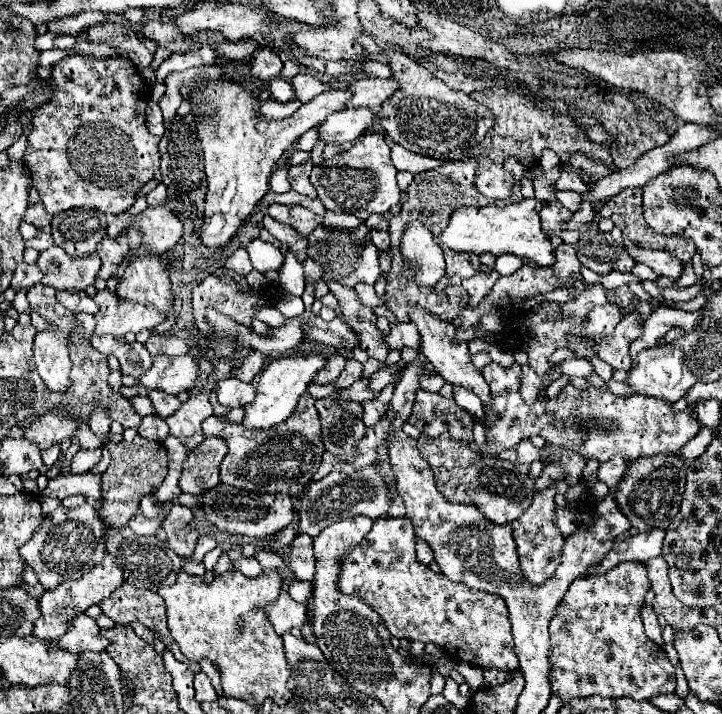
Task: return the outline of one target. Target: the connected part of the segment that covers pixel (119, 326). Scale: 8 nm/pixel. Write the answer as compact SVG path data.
M98 291L94 295L94 301L98 303L96 329L94 335L112 335L112 337L124 337L126 333L140 333L144 329L152 331L158 323L162 323L166 317L154 311L152 307L144 307L138 303L120 303L116 295L110 291Z

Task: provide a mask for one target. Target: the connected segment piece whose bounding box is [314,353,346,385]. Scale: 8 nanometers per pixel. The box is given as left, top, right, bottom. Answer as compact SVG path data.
M334 353L334 355L328 359L326 367L314 377L314 383L318 383L318 385L328 385L328 383L336 381L338 375L342 373L342 369L344 369L344 363L346 363L346 359L344 359L342 355L336 355L336 353Z

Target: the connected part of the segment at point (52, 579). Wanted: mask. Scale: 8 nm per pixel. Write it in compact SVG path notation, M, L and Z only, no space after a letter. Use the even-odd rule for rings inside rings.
M84 503L76 509L64 509L60 505L52 513L48 513L46 519L42 519L42 527L38 527L32 539L20 547L20 555L36 573L40 585L44 589L54 589L64 581L80 579L84 573L88 573L94 565L98 565L104 559L106 547L102 543L102 535L104 527L94 507Z

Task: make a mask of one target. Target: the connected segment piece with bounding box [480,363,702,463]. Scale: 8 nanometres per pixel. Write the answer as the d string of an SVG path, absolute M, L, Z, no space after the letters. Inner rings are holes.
M490 363L480 369L482 377L490 385L492 405L484 405L486 443L480 447L482 455L498 455L504 449L516 447L522 439L540 435L548 445L564 445L580 453L584 459L608 461L612 455L624 459L638 459L642 455L672 455L678 453L702 427L694 419L692 411L674 411L664 399L644 395L614 395L604 387L576 389L566 385L560 395L546 399L540 397L528 405L520 395L520 365L500 367Z

